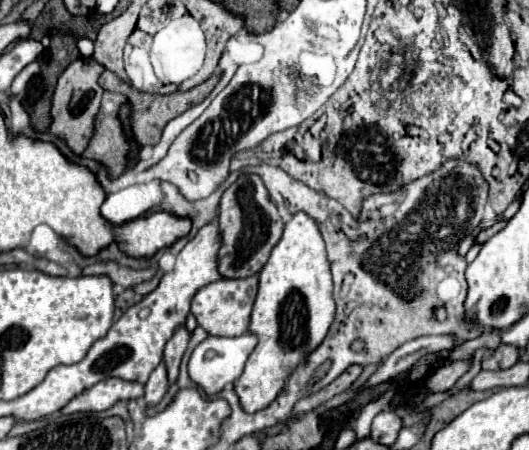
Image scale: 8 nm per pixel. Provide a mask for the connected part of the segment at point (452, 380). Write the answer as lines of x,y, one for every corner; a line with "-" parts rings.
456,360
438,366
424,382
428,392
444,392
450,390
472,366
472,360

